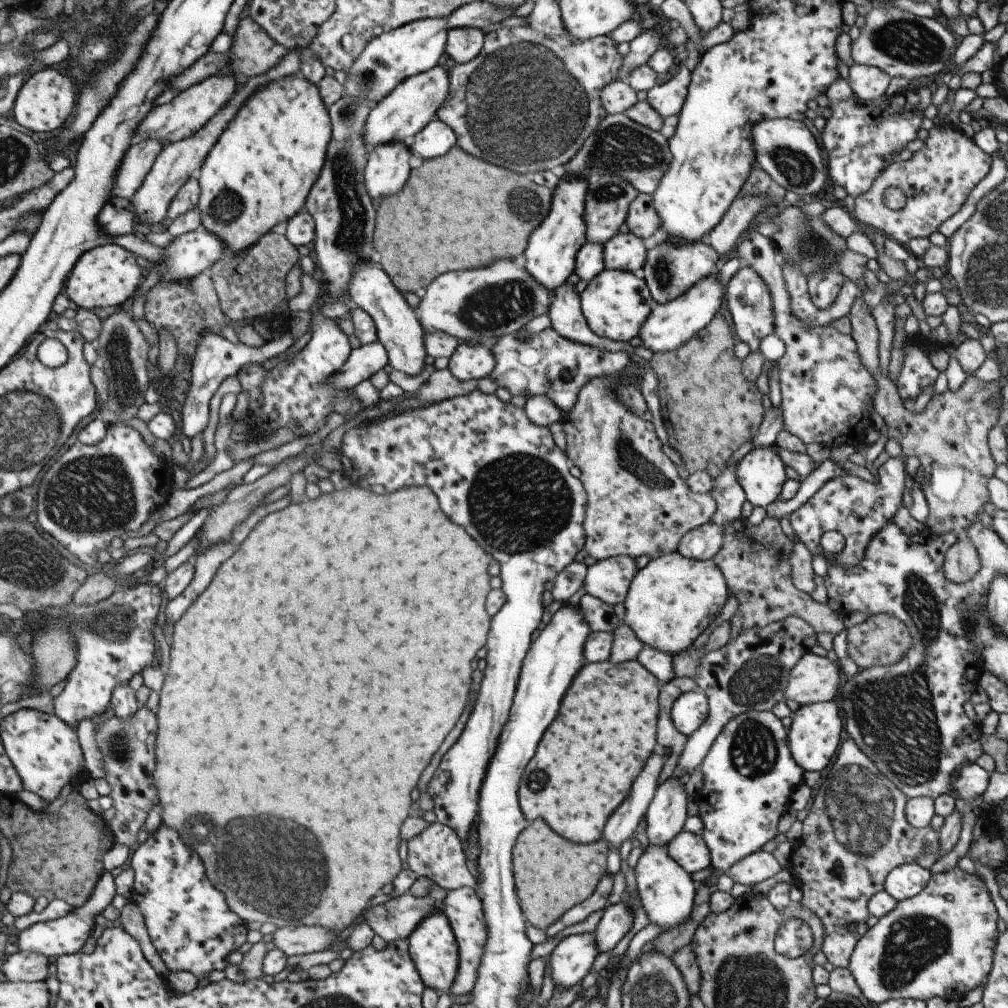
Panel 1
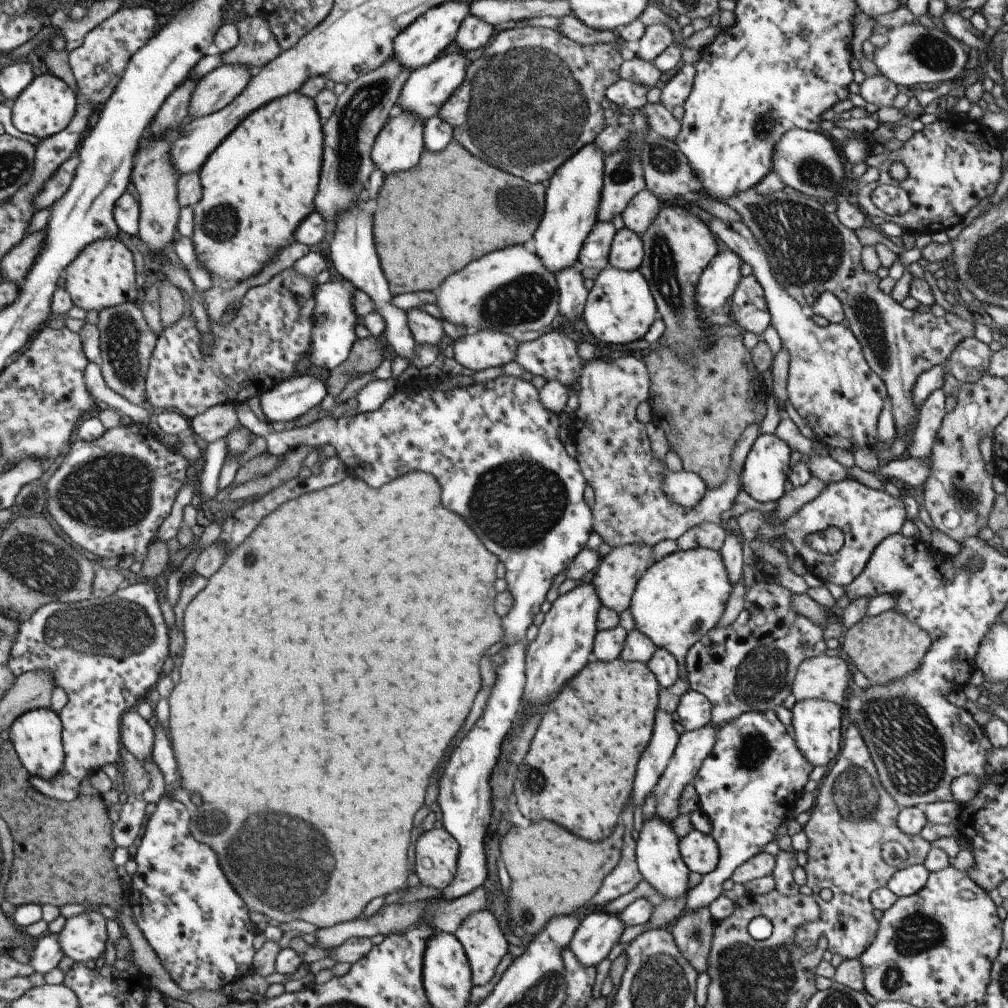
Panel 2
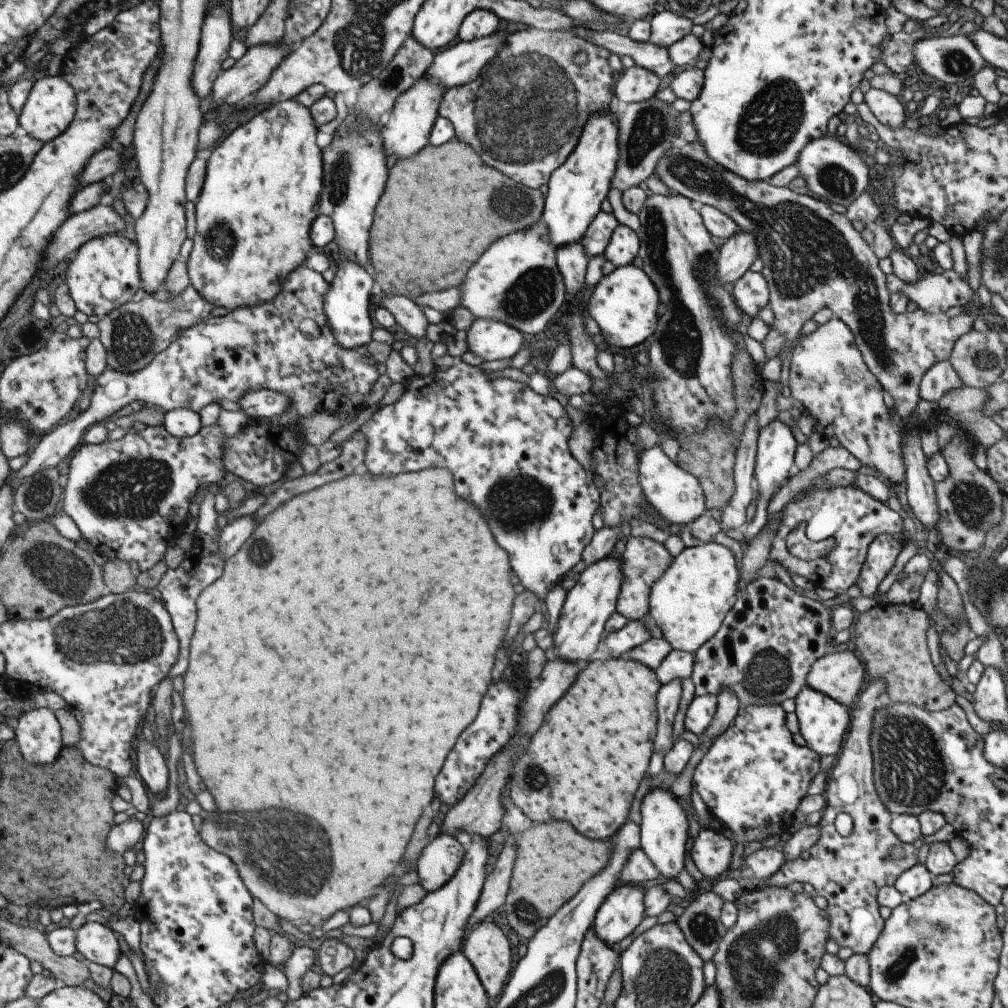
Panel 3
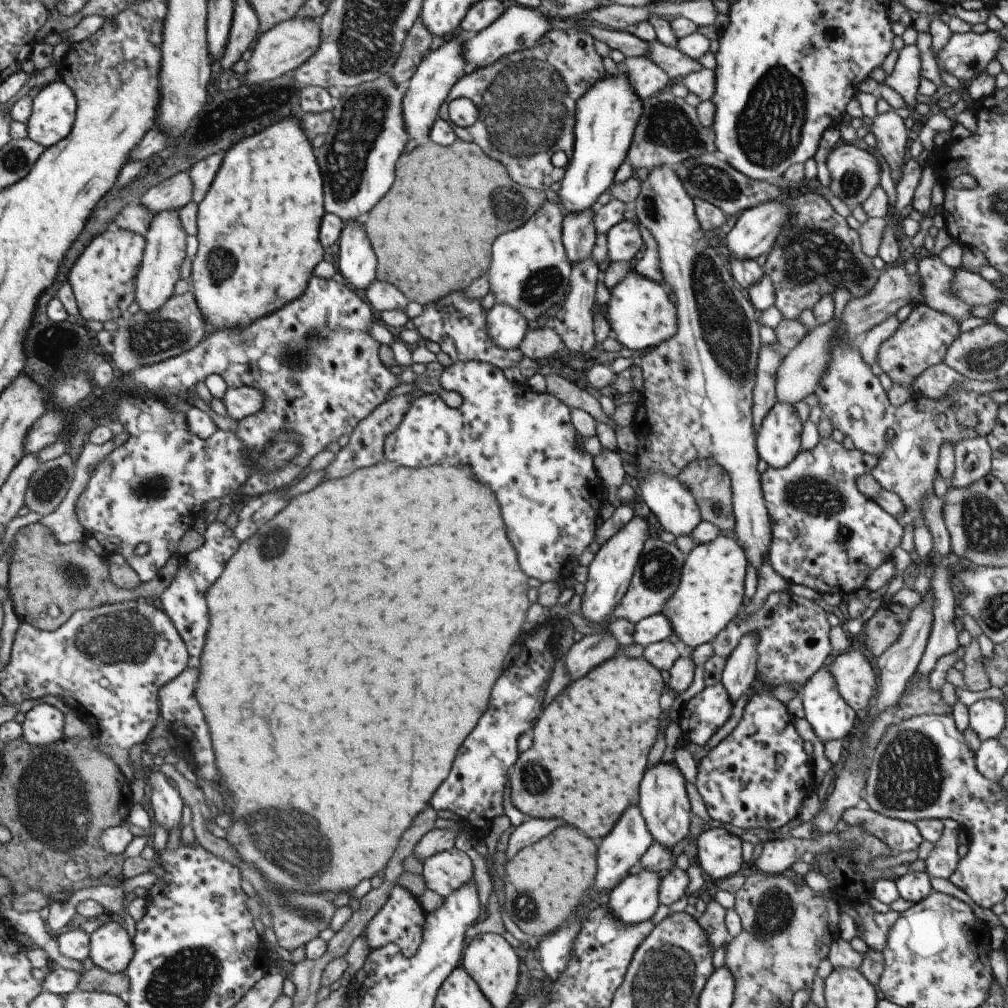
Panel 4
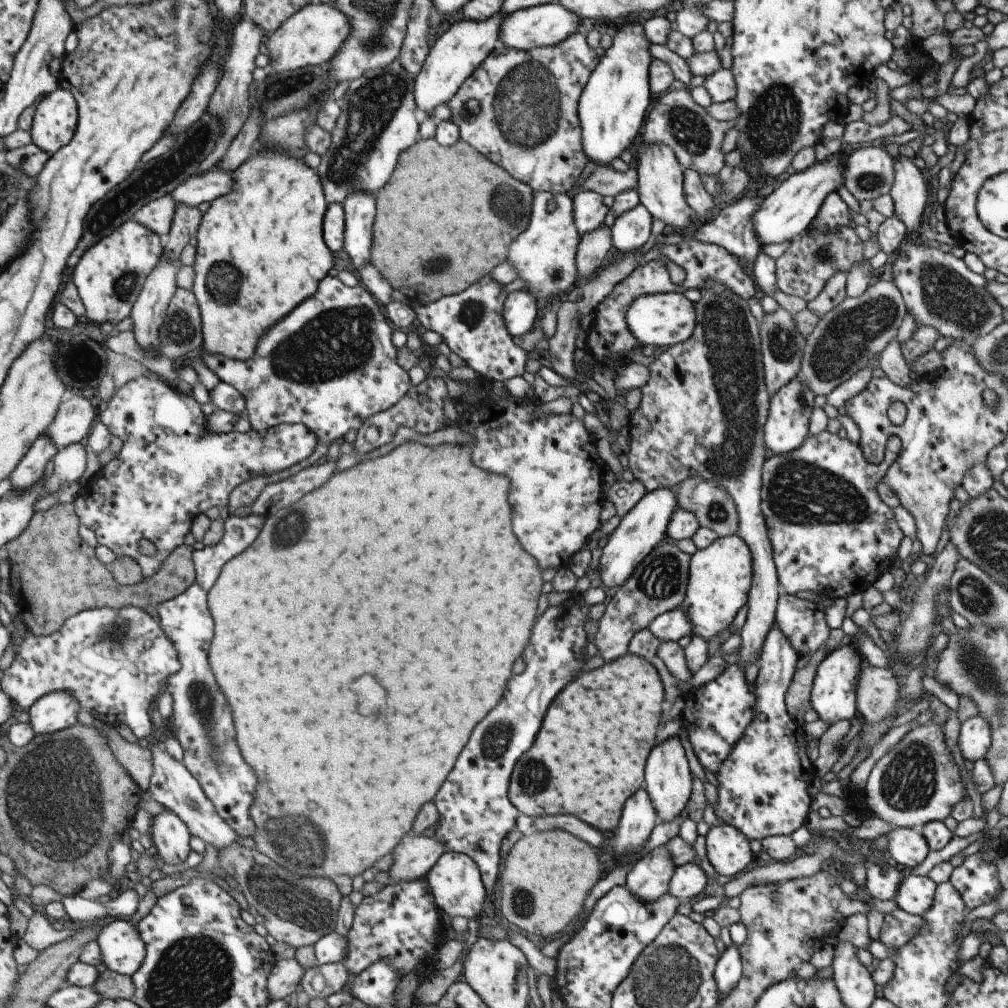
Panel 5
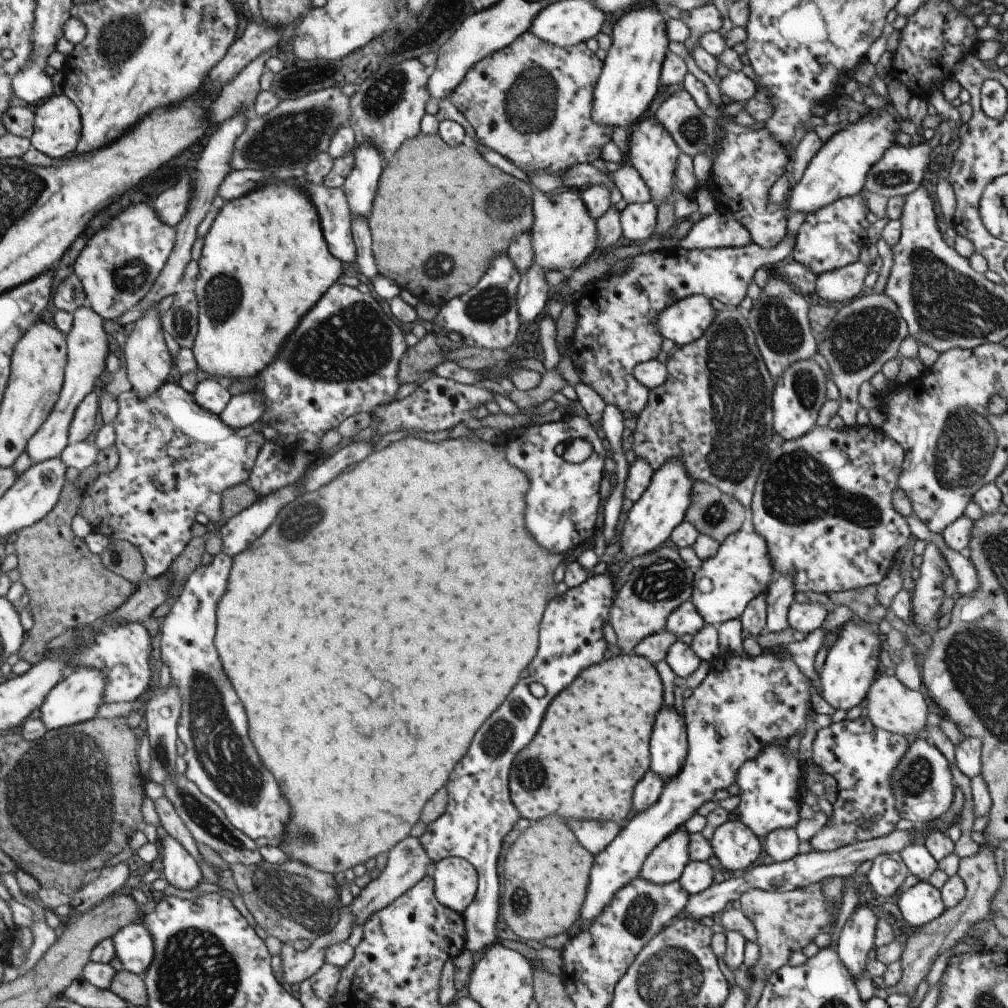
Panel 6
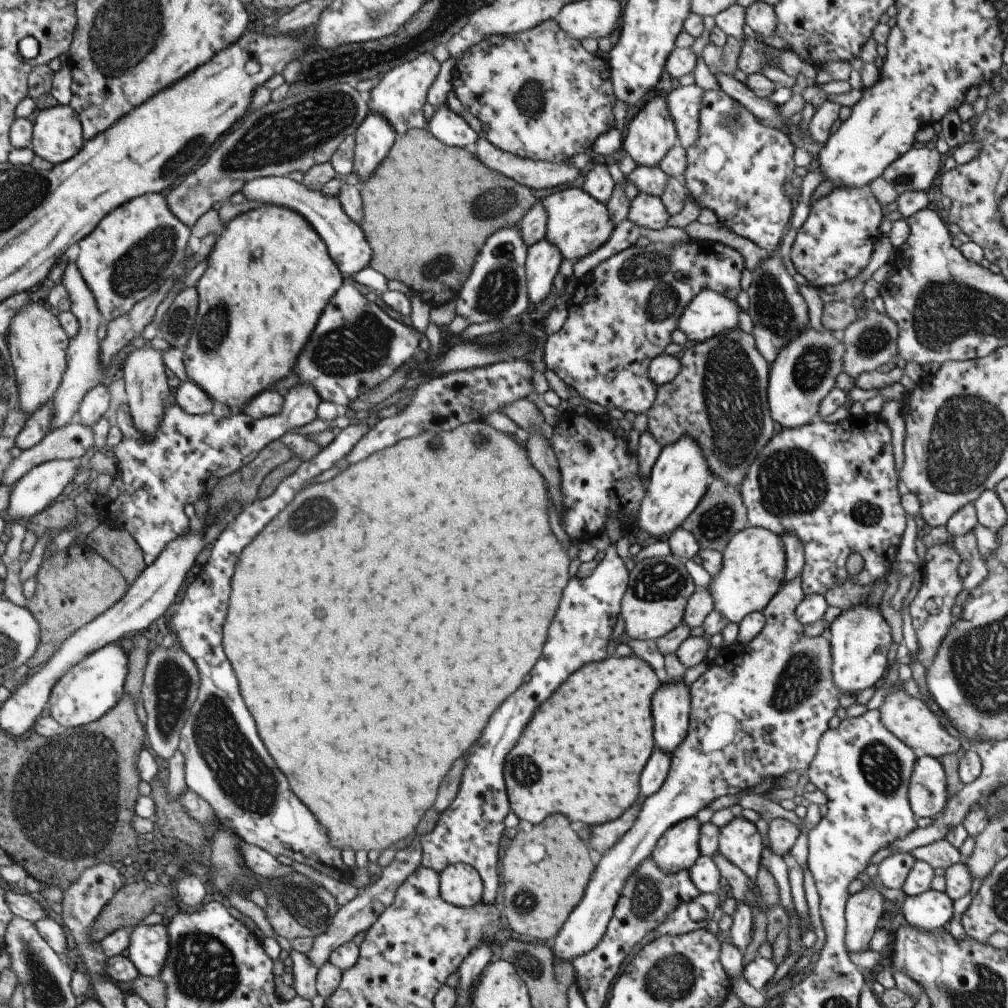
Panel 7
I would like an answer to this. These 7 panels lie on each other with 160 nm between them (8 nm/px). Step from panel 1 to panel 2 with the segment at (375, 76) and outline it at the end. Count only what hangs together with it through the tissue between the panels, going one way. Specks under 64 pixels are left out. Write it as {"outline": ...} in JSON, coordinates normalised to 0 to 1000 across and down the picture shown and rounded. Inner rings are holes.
{"outline":[[[443,1],[423,10],[392,36],[389,57],[392,57],[407,71],[432,60],[432,57],[438,54],[438,50],[450,41],[455,25],[461,16],[465,15],[466,4],[461,1]]]}

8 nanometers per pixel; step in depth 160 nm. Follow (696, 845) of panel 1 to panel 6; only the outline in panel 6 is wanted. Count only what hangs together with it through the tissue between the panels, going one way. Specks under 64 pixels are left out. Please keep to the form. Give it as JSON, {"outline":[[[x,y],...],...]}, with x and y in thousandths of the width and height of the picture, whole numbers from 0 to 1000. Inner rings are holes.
{"outline":[[[733,813],[713,818],[704,838],[713,859],[721,863],[739,863],[755,845],[751,830]]]}

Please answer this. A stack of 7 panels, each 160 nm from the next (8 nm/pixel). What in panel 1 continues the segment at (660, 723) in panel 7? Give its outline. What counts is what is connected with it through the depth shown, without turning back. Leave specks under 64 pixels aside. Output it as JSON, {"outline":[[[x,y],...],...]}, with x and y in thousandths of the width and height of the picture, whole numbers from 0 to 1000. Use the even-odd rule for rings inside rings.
{"outline":[[[641,838],[637,848],[632,852],[629,860],[631,871],[631,887],[636,892],[636,897],[644,909],[645,916],[650,916],[656,921],[673,920],[686,905],[688,899],[690,880],[682,867],[662,845],[658,838]]]}

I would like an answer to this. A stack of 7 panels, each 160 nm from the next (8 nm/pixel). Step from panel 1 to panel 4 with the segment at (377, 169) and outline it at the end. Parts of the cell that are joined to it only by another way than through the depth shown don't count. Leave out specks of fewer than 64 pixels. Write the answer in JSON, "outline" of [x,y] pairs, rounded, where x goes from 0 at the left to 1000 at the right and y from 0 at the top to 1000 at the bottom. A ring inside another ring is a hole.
{"outline":[[[453,37],[439,42],[432,50],[427,50],[414,64],[410,75],[403,81],[399,93],[399,118],[405,137],[415,142],[424,137],[429,123],[435,117],[435,107],[438,105],[447,86],[467,67],[458,57],[460,42]]]}

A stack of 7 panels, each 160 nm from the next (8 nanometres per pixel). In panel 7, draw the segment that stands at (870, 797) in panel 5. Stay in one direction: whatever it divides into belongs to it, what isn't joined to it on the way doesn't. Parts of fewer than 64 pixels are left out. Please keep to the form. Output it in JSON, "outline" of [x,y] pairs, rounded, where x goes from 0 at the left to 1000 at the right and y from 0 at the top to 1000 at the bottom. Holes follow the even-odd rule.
{"outline":[[[909,751],[901,778],[901,797],[908,810],[925,812],[938,799],[938,768],[929,752]]]}

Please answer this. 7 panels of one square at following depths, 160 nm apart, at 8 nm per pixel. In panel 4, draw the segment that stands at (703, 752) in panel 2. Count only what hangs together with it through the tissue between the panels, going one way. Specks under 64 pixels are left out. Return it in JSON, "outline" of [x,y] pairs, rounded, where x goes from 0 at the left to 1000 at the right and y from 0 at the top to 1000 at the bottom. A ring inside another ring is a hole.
{"outline":[[[749,628],[737,629],[732,639],[720,653],[714,669],[714,678],[726,698],[746,681],[752,652],[750,646],[751,635],[752,631]]]}

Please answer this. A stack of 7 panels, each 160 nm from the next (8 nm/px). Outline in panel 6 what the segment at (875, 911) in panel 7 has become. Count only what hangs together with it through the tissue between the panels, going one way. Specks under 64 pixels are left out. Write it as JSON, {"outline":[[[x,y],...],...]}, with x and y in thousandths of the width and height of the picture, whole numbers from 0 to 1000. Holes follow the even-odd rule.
{"outline":[[[853,894],[851,898],[836,917],[828,938],[832,952],[847,972],[858,962],[860,944],[868,940],[868,908],[858,899],[858,895]]]}

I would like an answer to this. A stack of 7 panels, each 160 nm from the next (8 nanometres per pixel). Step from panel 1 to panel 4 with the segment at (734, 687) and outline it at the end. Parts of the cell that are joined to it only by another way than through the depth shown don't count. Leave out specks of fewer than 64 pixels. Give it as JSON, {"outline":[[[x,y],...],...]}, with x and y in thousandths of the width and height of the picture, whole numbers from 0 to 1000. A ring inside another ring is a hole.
{"outline":[[[781,586],[766,587],[760,591],[758,599],[748,609],[739,615],[732,615],[730,610],[703,637],[707,647],[705,653],[698,657],[697,679],[702,682],[713,678],[720,653],[735,631],[739,628],[749,628],[752,631],[749,670],[753,670],[754,676],[760,680],[767,682],[779,678],[782,682],[793,685],[824,649],[825,644],[820,633],[822,623],[819,608],[806,595]]]}

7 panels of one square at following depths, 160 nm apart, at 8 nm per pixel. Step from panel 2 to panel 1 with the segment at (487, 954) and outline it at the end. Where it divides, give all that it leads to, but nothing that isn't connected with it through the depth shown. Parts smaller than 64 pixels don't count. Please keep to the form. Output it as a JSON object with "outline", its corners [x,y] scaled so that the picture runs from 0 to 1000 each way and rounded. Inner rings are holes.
{"outline":[[[455,880],[444,883],[438,895],[438,905],[446,917],[452,938],[454,938],[454,963],[449,971],[446,987],[465,985],[472,973],[472,961],[475,958],[484,925],[480,917],[480,905],[477,894],[469,881]]]}

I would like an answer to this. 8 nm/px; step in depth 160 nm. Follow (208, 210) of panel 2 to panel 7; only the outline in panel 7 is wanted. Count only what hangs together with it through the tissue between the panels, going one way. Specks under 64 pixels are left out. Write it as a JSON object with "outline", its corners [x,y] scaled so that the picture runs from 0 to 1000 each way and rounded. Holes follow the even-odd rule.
{"outline":[[[264,203],[235,213],[222,224],[222,229],[210,244],[201,272],[193,280],[196,303],[194,304],[192,325],[188,329],[186,341],[181,346],[181,362],[185,377],[192,379],[205,392],[205,395],[209,396],[213,404],[226,403],[230,409],[238,408],[253,392],[269,386],[275,377],[279,377],[281,373],[285,373],[289,369],[289,365],[293,363],[295,351],[307,337],[307,331],[316,315],[316,310],[320,310],[324,298],[339,283],[338,278],[339,272],[327,257],[321,240],[297,211],[291,210],[289,207],[275,206],[273,203]]]}

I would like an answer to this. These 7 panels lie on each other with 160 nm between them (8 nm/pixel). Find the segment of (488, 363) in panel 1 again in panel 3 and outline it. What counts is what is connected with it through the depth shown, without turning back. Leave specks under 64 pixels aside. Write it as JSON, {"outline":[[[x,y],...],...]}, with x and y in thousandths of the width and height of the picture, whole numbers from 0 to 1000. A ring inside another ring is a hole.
{"outline":[[[472,315],[462,327],[464,348],[480,358],[508,353],[519,343],[517,330],[504,321],[489,316]]]}

